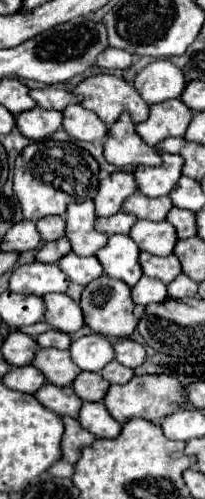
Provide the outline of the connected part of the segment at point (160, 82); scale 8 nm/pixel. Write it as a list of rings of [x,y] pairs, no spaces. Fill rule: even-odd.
[[[155,60],[135,76],[133,86],[147,104],[159,104],[163,100],[179,98],[185,78],[169,60]]]

